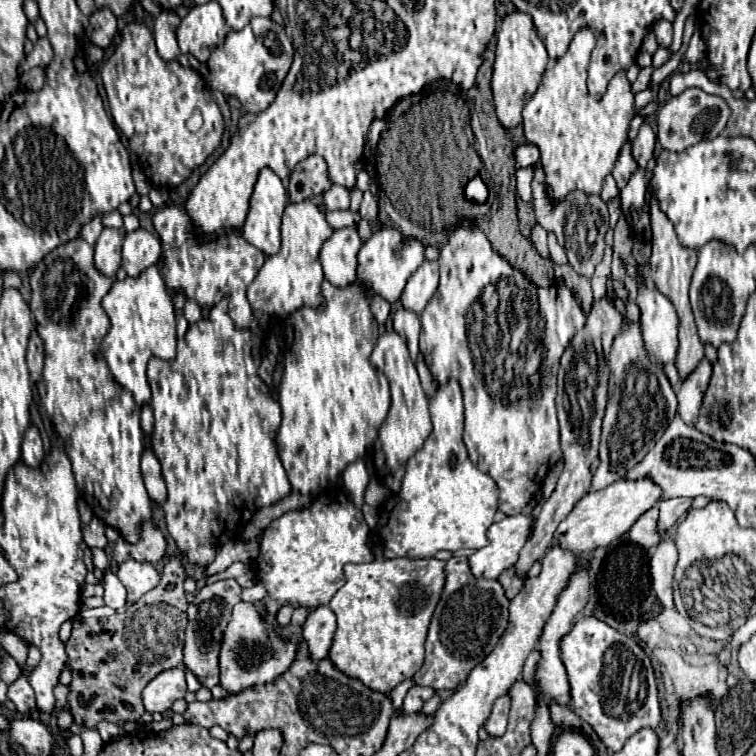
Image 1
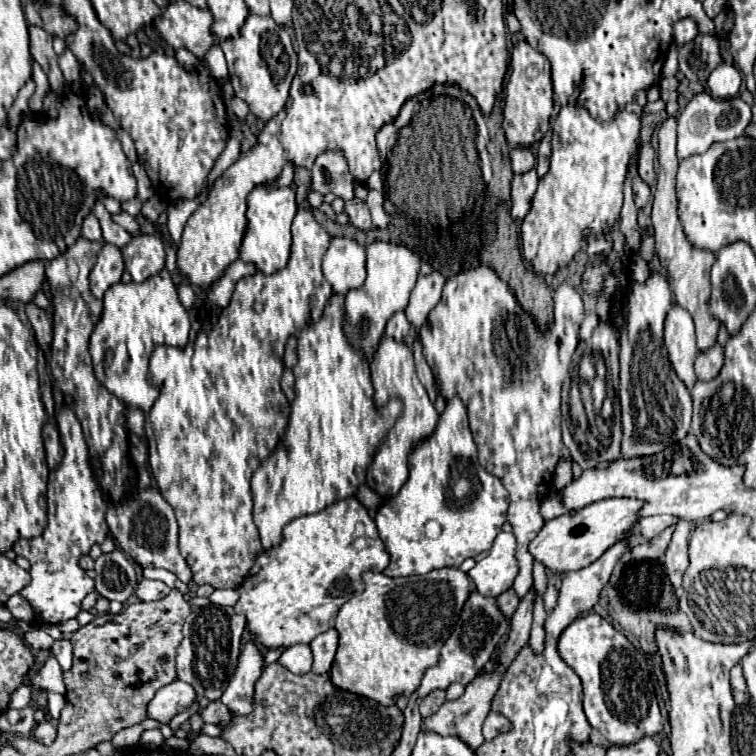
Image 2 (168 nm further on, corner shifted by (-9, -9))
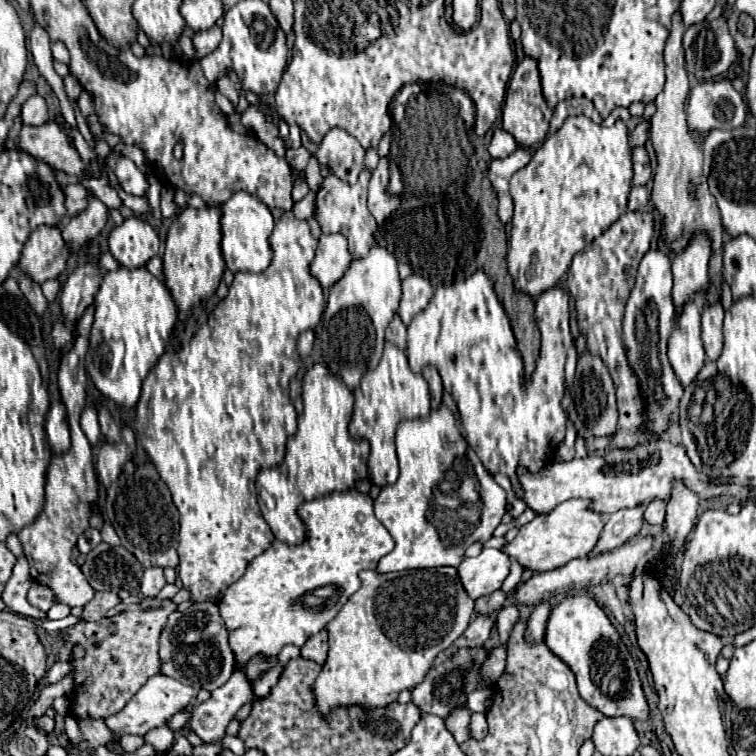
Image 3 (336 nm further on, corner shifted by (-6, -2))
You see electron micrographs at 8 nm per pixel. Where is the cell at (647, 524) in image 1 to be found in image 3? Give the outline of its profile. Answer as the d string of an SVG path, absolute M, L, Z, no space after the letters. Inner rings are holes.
M651 501L645 509L645 521L651 525L661 525L665 517L665 501Z

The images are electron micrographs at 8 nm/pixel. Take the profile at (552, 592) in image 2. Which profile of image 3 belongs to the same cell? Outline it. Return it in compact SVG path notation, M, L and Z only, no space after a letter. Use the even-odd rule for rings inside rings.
M539 603L533 607L527 619L527 631L525 631L527 643L541 643L545 639L545 625L549 619L549 611L551 607L547 603Z

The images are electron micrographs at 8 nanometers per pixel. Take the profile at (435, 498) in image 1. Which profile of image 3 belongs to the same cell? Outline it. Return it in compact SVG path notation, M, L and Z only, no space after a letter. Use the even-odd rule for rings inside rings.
M447 405L425 419L401 421L395 435L399 479L381 489L375 499L375 515L391 533L395 549L387 553L377 571L407 571L429 567L459 567L465 549L475 541L489 541L505 515L505 491L467 447ZM471 481L477 499L463 497L463 485Z

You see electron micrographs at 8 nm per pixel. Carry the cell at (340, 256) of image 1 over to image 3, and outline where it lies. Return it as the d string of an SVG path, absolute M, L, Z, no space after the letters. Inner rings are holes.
M339 233L321 235L315 251L315 259L311 263L311 275L321 283L327 293L335 281L343 277L347 267L351 265L351 253L347 249L347 239Z

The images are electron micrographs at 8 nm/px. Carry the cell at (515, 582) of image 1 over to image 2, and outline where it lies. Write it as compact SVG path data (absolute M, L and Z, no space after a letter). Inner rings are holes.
M514 588L502 592L502 594L498 596L498 604L500 604L500 610L504 612L504 616L506 616L506 618L512 618L512 614L514 614L516 608L518 608L518 594L514 592Z

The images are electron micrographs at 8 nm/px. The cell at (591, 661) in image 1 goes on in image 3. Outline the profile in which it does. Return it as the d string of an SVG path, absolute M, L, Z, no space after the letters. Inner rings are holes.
M569 595L551 609L545 645L575 673L581 697L607 717L627 715L647 719L649 707L641 689L635 661L603 609L587 595Z

